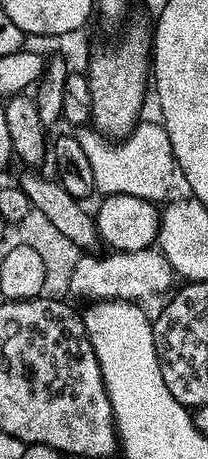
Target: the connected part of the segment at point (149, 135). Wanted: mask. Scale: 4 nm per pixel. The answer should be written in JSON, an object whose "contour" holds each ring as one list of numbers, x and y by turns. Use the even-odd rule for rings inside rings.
{"contour":[[157,121,139,123,129,136,112,143,92,128,81,129,77,137,89,159,96,179,95,191,99,195,144,198,157,204,170,198,174,180,178,178,178,167,165,125]]}

